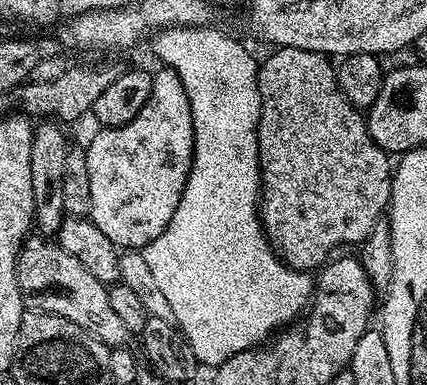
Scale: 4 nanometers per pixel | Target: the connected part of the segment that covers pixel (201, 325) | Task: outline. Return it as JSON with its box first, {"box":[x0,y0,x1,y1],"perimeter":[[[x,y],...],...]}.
{"box":[144,26,312,366],"perimeter":[[[179,26],[177,28],[163,28],[153,37],[154,52],[162,59],[163,65],[169,66],[180,74],[184,82],[184,90],[188,90],[188,102],[192,106],[192,126],[194,127],[194,161],[190,164],[190,173],[184,186],[184,194],[176,206],[176,214],[172,214],[172,222],[151,244],[144,249],[146,265],[152,270],[162,293],[168,297],[168,306],[172,306],[172,314],[182,335],[192,346],[199,365],[217,366],[228,358],[240,354],[249,348],[257,348],[271,334],[277,333],[283,326],[295,321],[312,300],[312,276],[309,271],[288,268],[278,258],[278,253],[270,246],[265,232],[262,230],[260,219],[260,173],[258,171],[258,123],[262,113],[262,99],[258,89],[259,61],[238,40],[225,36],[218,28],[211,26]]]}

